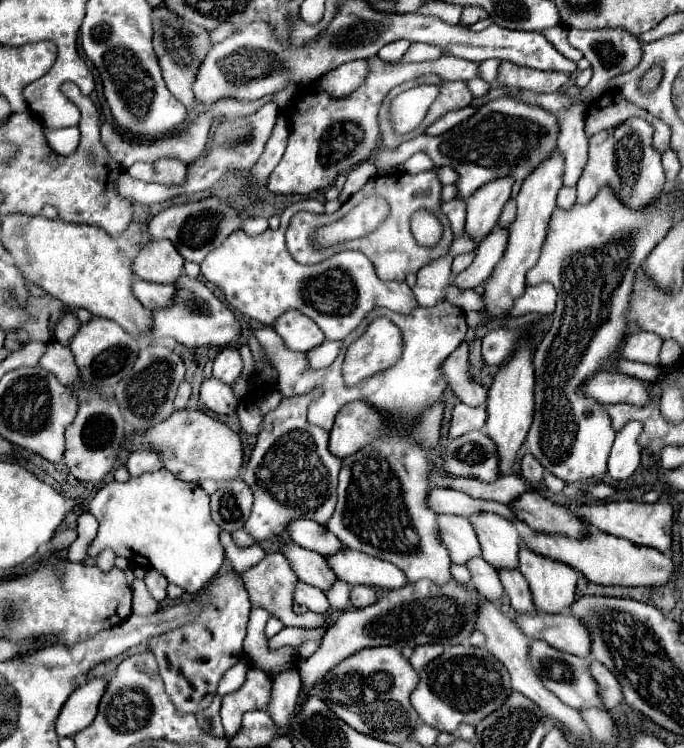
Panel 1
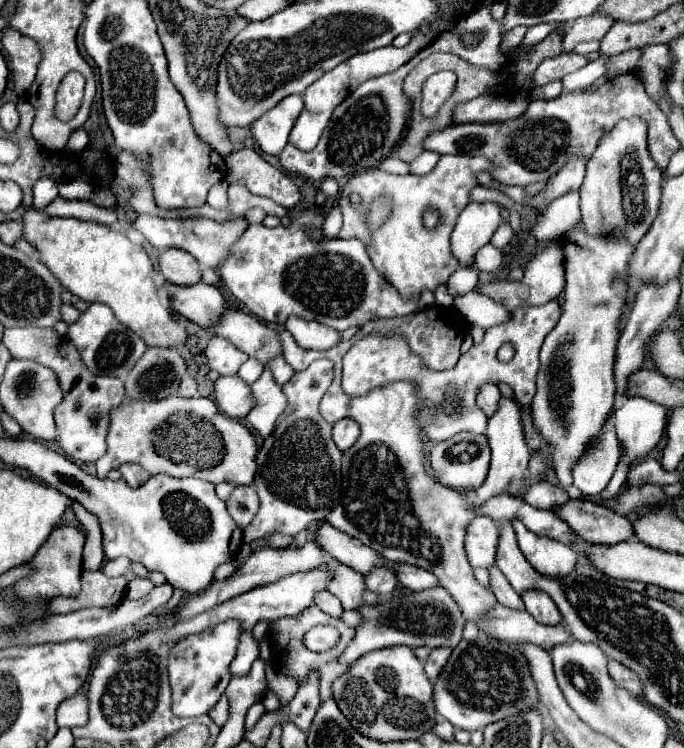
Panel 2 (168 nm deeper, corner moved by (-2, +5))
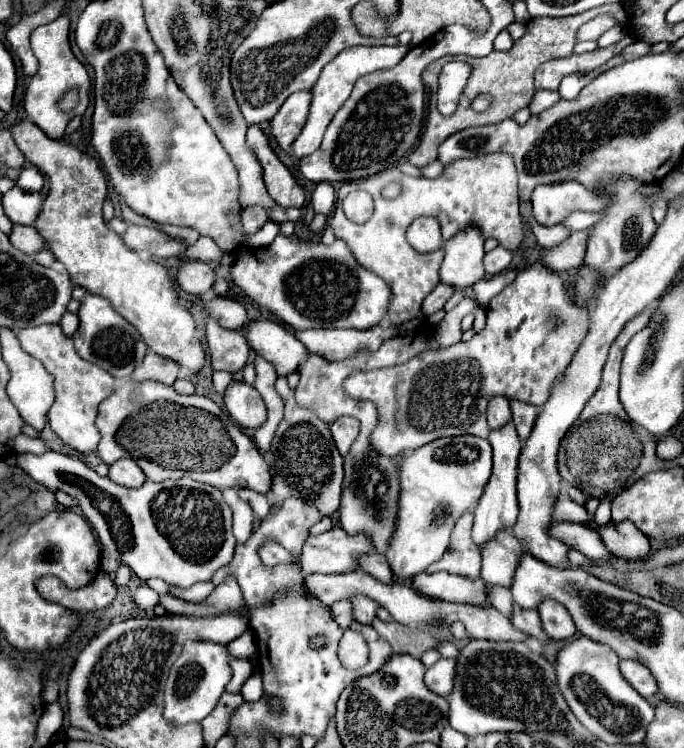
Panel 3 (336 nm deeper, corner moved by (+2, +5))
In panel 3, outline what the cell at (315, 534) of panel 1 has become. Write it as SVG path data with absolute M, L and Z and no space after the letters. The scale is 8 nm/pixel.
M371 552L371 554L363 554L359 556L359 568L365 570L367 574L371 574L373 578L385 582L385 584L391 584L395 582L391 570L389 570L389 564L387 564L387 558L383 554L377 554L377 552Z

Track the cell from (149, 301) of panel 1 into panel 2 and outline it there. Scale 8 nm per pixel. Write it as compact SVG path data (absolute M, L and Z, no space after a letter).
M165 282L161 294L169 296L171 308L175 312L199 324L205 330L211 330L221 320L223 312L229 308L221 290L205 282L199 282L191 288L179 288L175 284Z

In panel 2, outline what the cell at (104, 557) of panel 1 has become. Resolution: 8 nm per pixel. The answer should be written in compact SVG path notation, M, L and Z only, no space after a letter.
M119 558L119 560L107 560L103 564L103 572L111 578L117 578L117 576L125 576L127 570L131 568L131 560L127 558Z

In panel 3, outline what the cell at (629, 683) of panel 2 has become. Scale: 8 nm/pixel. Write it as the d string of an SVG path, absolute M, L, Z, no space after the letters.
M621 660L619 662L619 670L623 674L623 678L643 696L643 698L651 698L657 692L657 682L651 676L651 672L647 672L647 668L635 660Z

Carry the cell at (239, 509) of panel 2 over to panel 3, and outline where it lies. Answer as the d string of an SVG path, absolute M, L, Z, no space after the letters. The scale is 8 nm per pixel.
M241 488L241 490L239 490L239 498L245 500L245 502L251 506L253 514L255 514L259 520L263 520L263 518L269 514L269 498L267 498L265 494L259 494L259 492Z

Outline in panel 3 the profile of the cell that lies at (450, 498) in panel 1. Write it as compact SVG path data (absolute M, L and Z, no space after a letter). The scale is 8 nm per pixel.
M551 522L551 528L547 528L551 536L557 540L563 540L569 548L575 548L589 556L595 562L605 562L611 558L611 552L603 546L599 534L583 524L563 524L563 522Z

